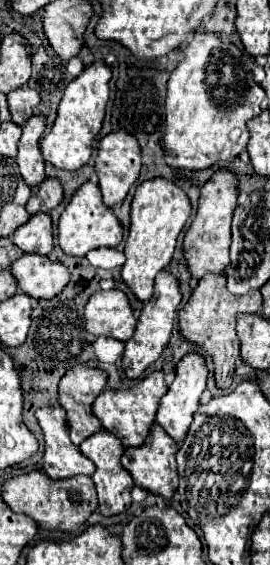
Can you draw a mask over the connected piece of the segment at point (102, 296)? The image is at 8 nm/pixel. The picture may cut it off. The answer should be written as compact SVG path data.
M97 291L85 305L85 329L95 337L127 341L135 329L135 315L123 291Z

